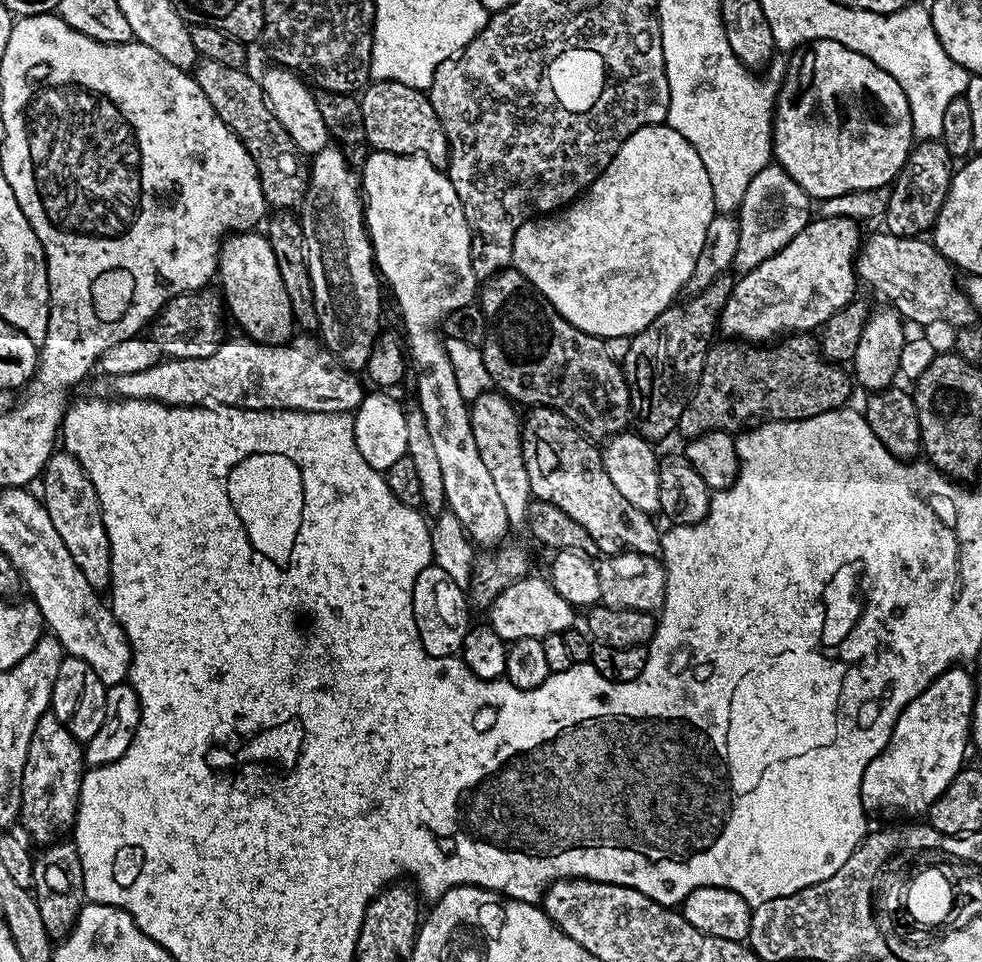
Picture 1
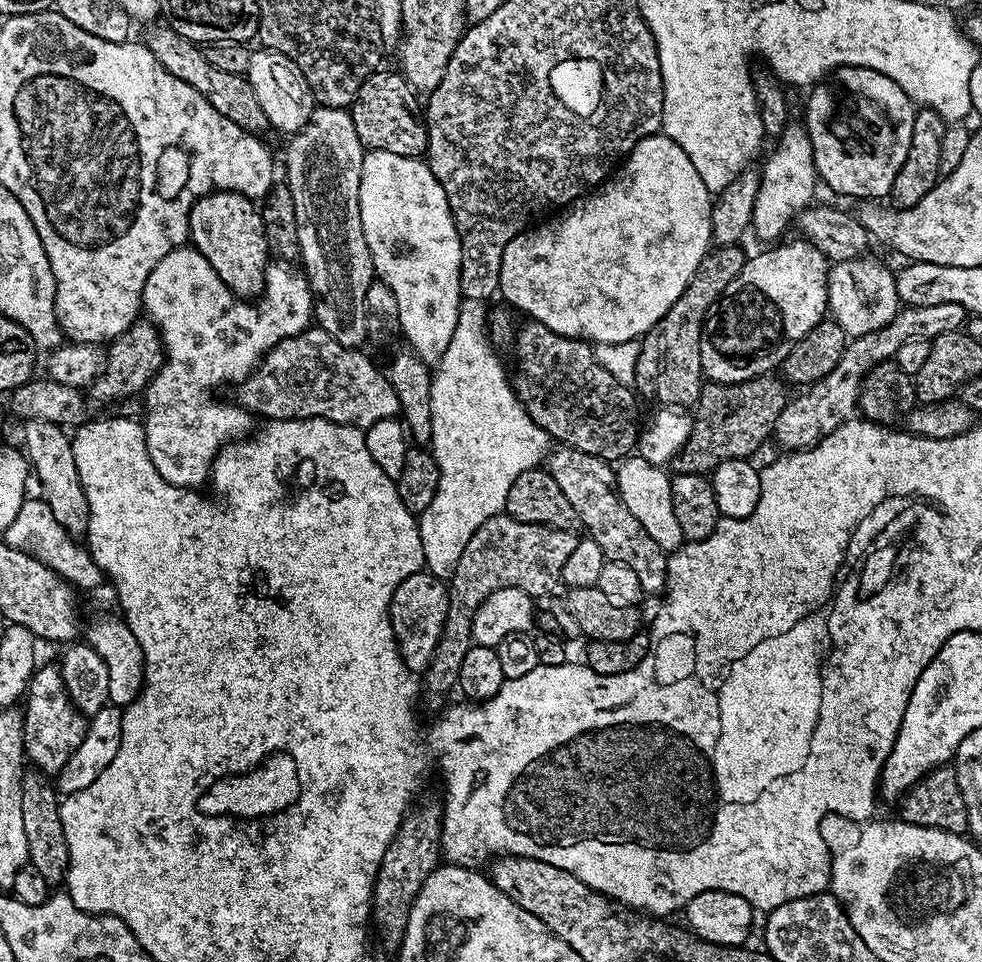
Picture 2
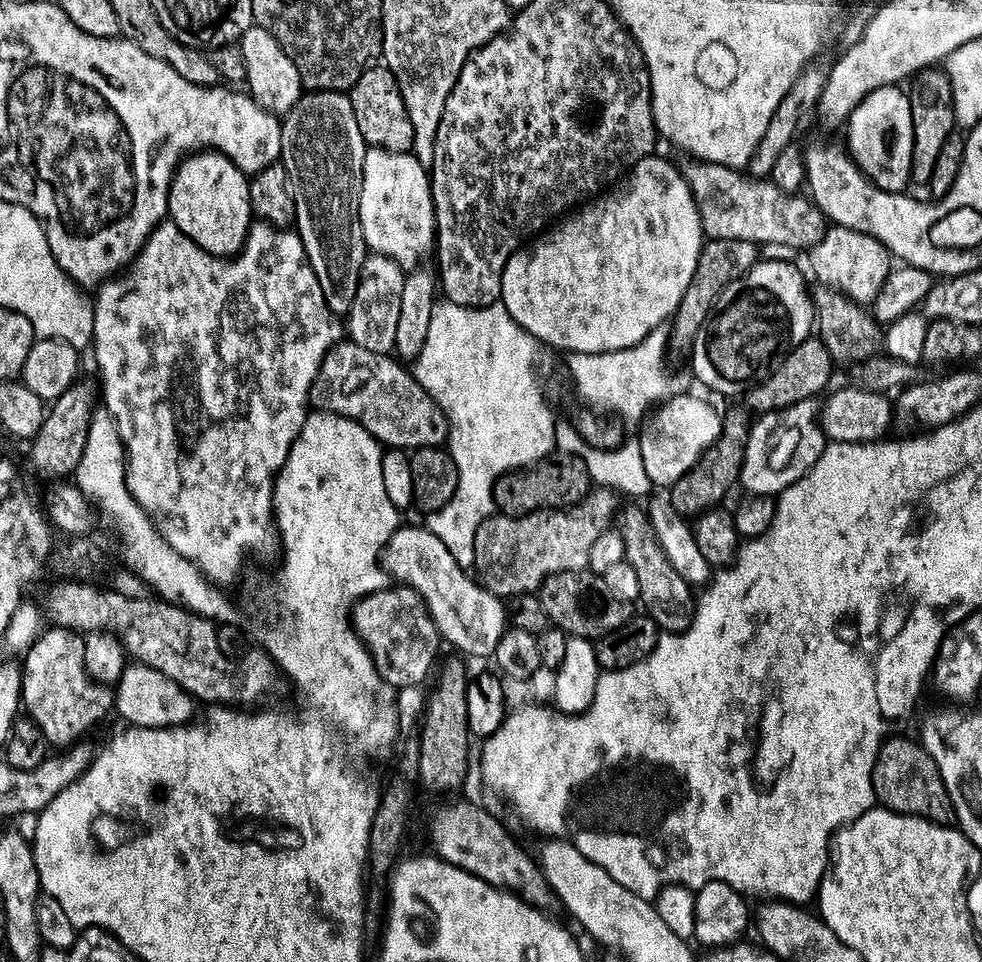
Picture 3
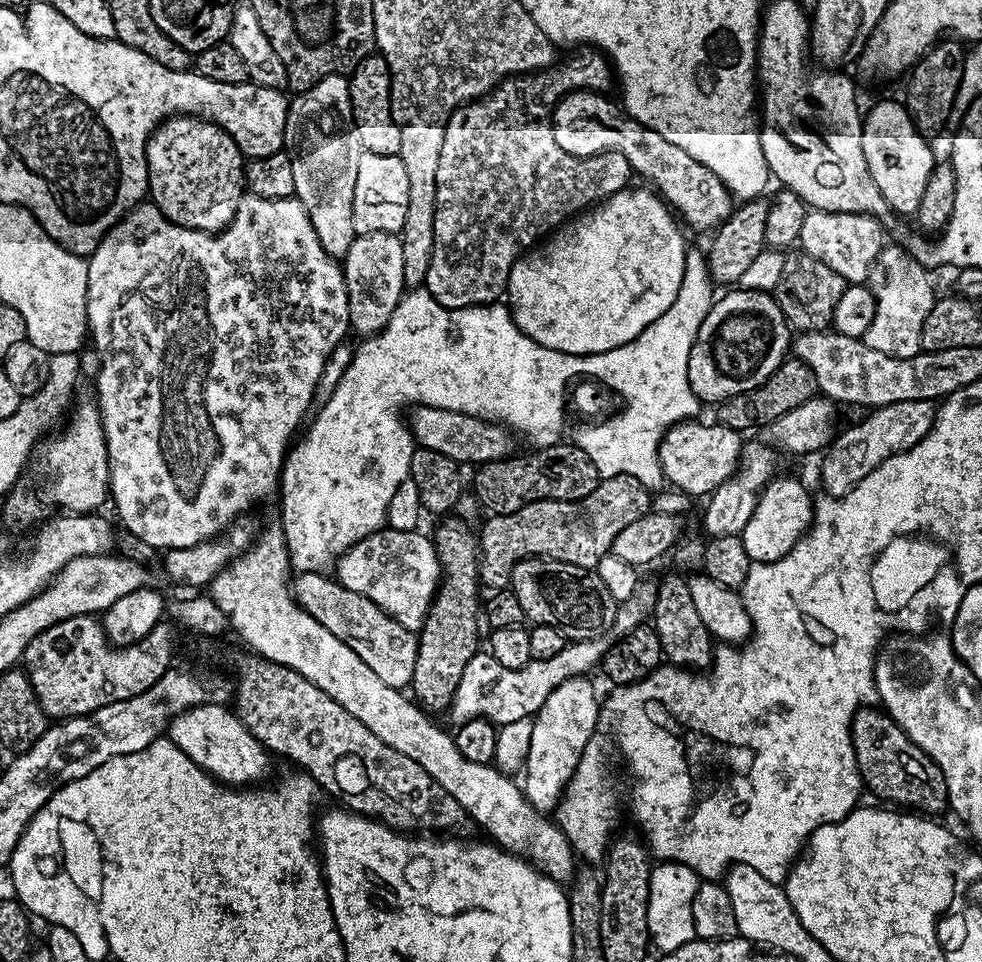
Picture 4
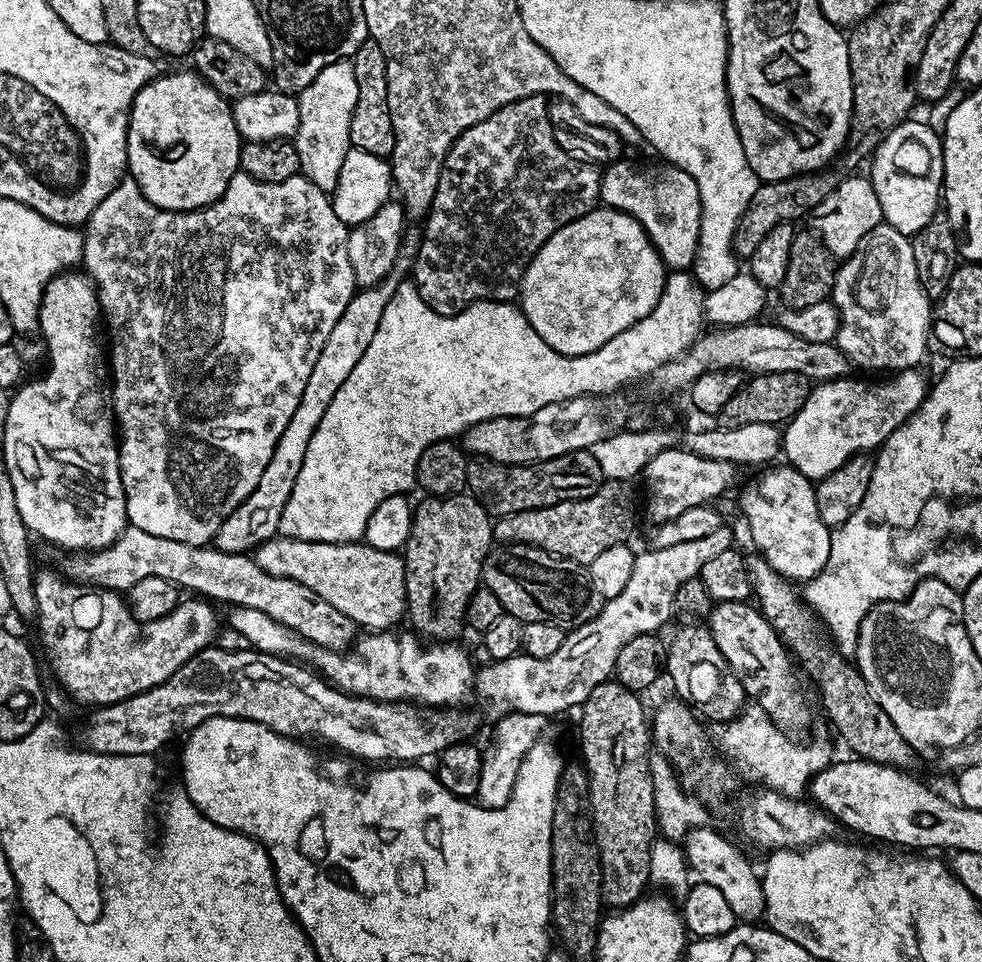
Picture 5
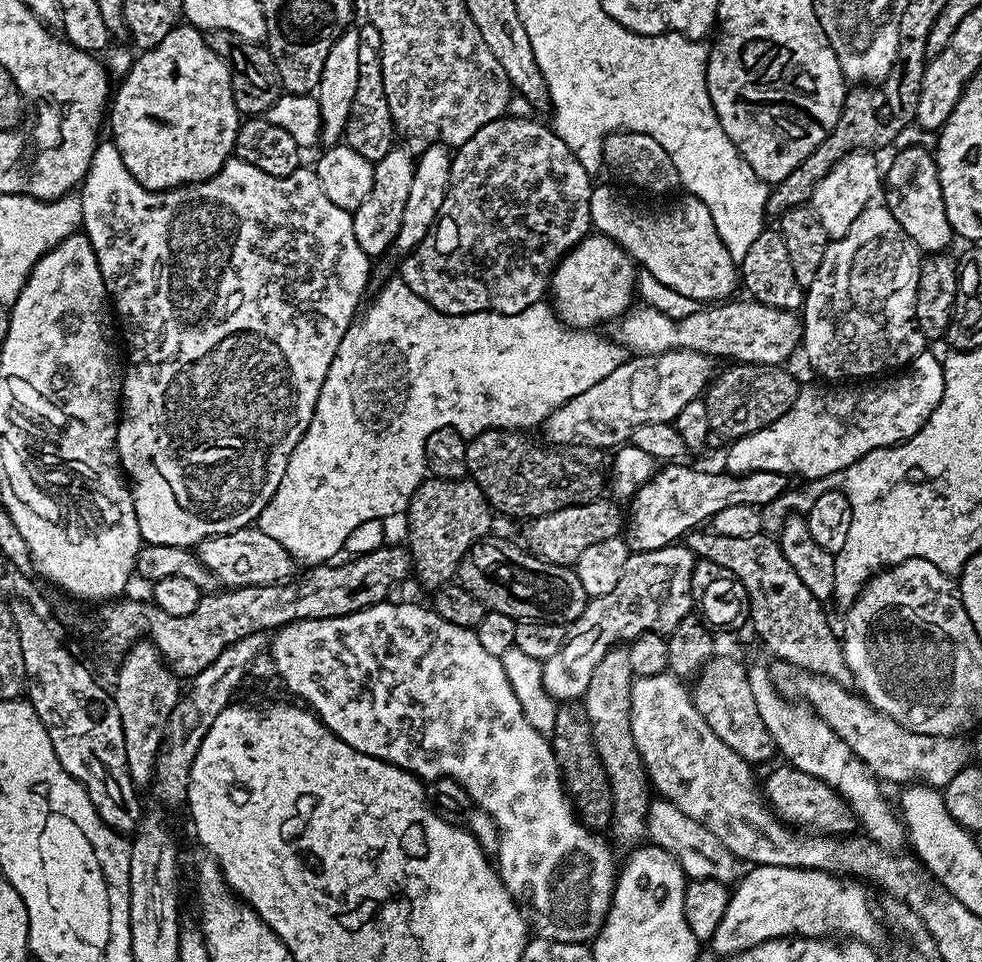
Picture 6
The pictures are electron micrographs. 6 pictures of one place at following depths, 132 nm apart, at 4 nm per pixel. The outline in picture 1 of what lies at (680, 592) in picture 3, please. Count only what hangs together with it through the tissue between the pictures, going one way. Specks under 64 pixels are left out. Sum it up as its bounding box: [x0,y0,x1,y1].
[520,406,661,556]

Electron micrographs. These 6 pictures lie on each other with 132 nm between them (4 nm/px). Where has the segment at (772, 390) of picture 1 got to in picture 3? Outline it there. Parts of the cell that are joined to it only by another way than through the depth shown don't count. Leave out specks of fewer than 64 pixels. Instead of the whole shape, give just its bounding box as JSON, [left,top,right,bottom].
[670,407,750,514]

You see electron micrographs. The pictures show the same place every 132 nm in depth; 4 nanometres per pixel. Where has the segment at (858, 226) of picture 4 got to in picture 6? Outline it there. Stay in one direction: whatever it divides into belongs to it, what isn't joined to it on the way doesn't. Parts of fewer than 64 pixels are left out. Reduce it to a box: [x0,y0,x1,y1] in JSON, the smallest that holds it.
[810,150,882,238]

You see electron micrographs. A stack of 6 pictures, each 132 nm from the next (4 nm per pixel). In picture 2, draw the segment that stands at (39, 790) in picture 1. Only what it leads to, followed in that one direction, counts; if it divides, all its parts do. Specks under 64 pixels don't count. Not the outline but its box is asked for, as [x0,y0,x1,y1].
[24,663,88,774]

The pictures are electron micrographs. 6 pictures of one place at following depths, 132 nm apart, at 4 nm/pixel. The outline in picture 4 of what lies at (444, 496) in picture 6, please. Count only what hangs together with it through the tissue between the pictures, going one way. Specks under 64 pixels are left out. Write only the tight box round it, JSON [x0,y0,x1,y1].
[410,518,482,714]

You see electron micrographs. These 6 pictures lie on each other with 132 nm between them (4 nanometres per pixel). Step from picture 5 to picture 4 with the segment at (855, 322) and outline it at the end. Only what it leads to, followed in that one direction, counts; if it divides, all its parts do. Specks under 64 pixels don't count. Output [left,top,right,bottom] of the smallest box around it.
[862,246,934,358]

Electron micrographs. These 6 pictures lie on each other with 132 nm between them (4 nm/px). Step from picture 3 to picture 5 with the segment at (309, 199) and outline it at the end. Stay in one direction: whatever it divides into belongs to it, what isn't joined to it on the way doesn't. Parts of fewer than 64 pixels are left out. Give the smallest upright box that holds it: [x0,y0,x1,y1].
[292,61,358,194]

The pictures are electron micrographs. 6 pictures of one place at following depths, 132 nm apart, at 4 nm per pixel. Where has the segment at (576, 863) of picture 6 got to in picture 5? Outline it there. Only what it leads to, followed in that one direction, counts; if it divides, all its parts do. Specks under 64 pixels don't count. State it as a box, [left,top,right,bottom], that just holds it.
[227,606,474,706]

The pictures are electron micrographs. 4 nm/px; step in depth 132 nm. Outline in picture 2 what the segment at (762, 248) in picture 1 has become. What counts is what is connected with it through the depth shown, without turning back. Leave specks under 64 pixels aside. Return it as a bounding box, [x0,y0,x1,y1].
[751,121,818,242]

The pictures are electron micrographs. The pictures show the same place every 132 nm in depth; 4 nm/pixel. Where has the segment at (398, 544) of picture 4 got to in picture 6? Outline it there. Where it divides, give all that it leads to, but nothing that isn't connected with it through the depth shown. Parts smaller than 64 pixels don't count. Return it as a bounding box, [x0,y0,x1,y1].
[198,526,294,589]

